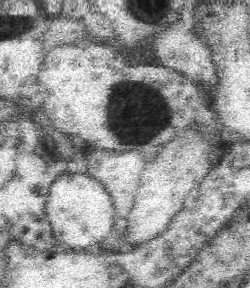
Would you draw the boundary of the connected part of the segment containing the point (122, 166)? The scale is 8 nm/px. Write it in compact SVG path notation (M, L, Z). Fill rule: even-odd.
M91 148L84 151L92 151L88 157L77 157L76 165L78 165L78 159L82 163L90 161L90 175L94 179L98 179L104 189L112 195L112 201L114 201L114 211L116 211L116 217L126 217L132 209L132 197L136 193L136 185L138 185L138 179L144 171L144 157L138 153L138 151L132 151L132 153L106 153L106 151L94 151Z

